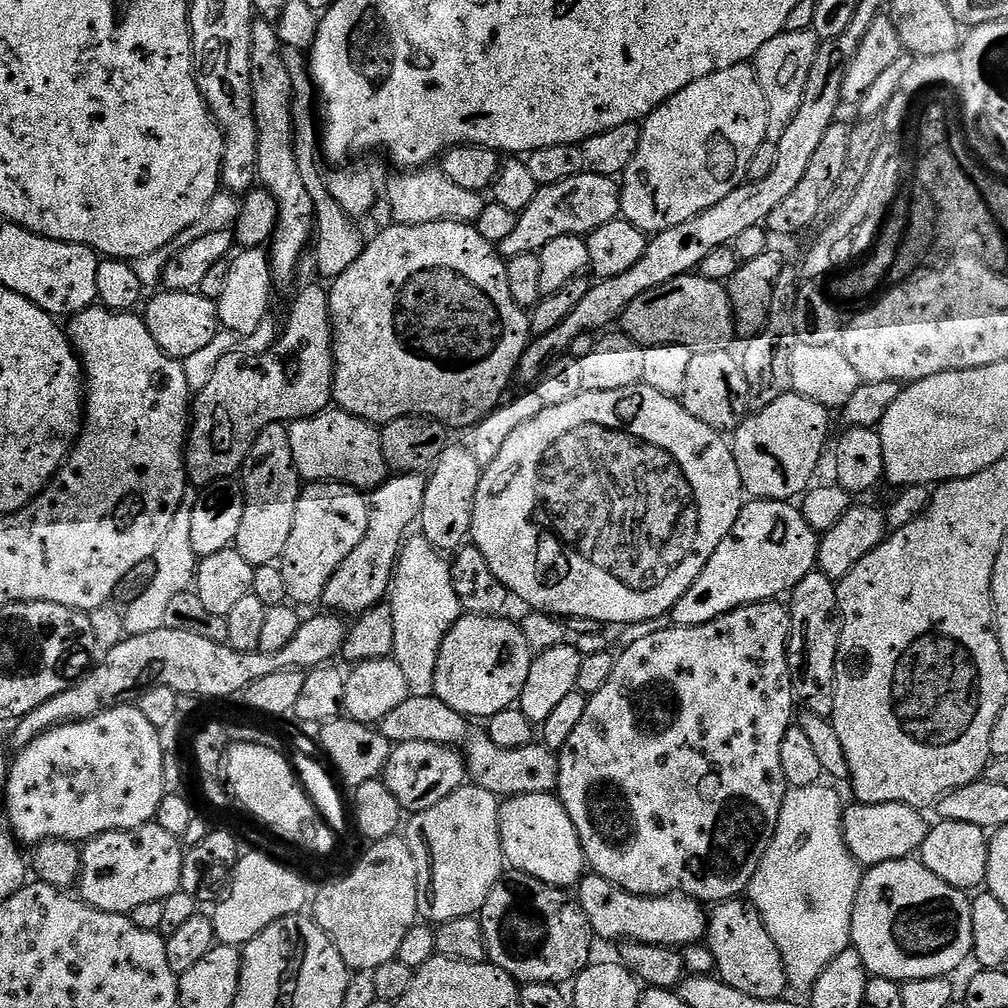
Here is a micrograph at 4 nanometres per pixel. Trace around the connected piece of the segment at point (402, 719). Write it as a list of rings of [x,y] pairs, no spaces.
[[[410,694],[406,702],[402,702],[402,706],[390,710],[390,714],[380,720],[378,730],[382,738],[386,738],[394,746],[406,742],[434,742],[459,750],[464,758],[467,779],[475,787],[490,790],[490,794],[498,798],[552,794],[557,791],[560,782],[560,761],[557,753],[545,748],[540,742],[527,744],[518,750],[502,750],[502,746],[494,746],[494,742],[490,742],[483,727],[475,728],[472,724],[475,723],[469,717],[446,706],[446,702],[442,702],[434,694]]]

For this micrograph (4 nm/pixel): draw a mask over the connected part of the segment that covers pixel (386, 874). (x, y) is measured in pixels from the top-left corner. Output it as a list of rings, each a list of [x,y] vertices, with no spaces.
[[[399,835],[387,836],[384,840],[369,843],[367,847],[364,857],[341,880],[332,880],[314,892],[310,900],[310,915],[332,939],[332,945],[338,954],[342,954],[348,969],[373,973],[383,963],[396,959],[406,930],[417,923],[418,870],[414,866],[414,854],[410,854],[410,846]]]

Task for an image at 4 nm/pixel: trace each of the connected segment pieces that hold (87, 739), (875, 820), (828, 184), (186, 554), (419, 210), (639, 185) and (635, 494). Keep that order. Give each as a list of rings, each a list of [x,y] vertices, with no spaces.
[[[128,707],[111,708],[105,712],[99,712],[97,716],[89,717],[88,720],[73,720],[71,724],[58,724],[55,728],[47,728],[43,734],[31,740],[26,747],[15,753],[8,769],[8,781],[2,790],[2,796],[4,796],[4,812],[8,815],[6,823],[21,845],[35,846],[42,843],[43,840],[87,842],[94,839],[95,836],[101,836],[107,832],[129,832],[140,828],[143,824],[151,824],[155,821],[156,811],[165,796],[162,782],[166,747],[160,741],[161,733],[154,726],[150,726],[150,722],[146,722],[146,717],[141,714],[139,707]]]
[[[859,802],[853,803],[853,808],[850,806],[844,808],[844,821],[842,822],[842,830],[844,831],[844,841],[846,842],[846,846],[850,850],[850,854],[856,861],[861,864],[865,869],[873,868],[876,864],[881,864],[882,862],[894,862],[895,860],[907,860],[909,858],[915,857],[917,853],[919,853],[920,847],[922,846],[922,842],[926,838],[926,834],[928,833],[930,824],[929,821],[924,821],[919,811],[915,808],[911,808],[910,806],[906,806],[905,804],[862,804]]]
[[[833,122],[826,130],[826,134],[822,134],[822,142],[819,143],[818,150],[814,150],[814,158],[810,158],[810,167],[806,170],[806,175],[802,177],[802,182],[798,182],[798,190],[793,190],[770,213],[766,228],[773,237],[792,236],[795,232],[800,232],[803,228],[808,228],[812,223],[820,220],[822,206],[826,198],[830,198],[830,190],[834,190],[838,182],[842,174],[842,166],[846,166],[846,150],[850,146],[850,128],[849,125],[840,123]]]
[[[191,503],[181,504],[178,514],[174,514],[174,522],[166,529],[166,534],[162,534],[162,542],[158,542],[154,565],[156,569],[152,572],[152,581],[140,592],[140,597],[133,602],[124,612],[124,630],[127,635],[137,636],[138,634],[150,634],[150,630],[158,630],[164,627],[164,615],[166,614],[166,605],[172,601],[178,594],[189,591],[193,587],[196,578],[196,566],[198,558],[190,546],[190,514],[192,513]]]
[[[432,166],[419,170],[404,170],[388,184],[388,208],[392,211],[391,219],[398,224],[425,224],[439,220],[462,220],[475,222],[478,214],[482,214],[486,203],[479,192],[462,190],[462,186],[454,186],[450,178]]]
[[[751,63],[730,66],[690,82],[686,90],[678,90],[678,94],[662,102],[662,106],[655,108],[642,121],[638,150],[634,158],[630,158],[630,166],[626,166],[620,184],[623,219],[646,234],[670,230],[670,226],[690,222],[690,218],[702,214],[702,210],[710,210],[714,202],[722,202],[730,190],[745,183],[750,158],[754,158],[758,146],[767,140],[768,107],[756,69]]]
[[[641,382],[634,386],[626,386],[626,390],[579,392],[577,396],[570,398],[570,402],[544,407],[542,414],[538,414],[538,418],[530,418],[530,422],[526,422],[519,430],[514,430],[514,434],[510,434],[510,438],[506,438],[506,446],[502,446],[502,450],[498,450],[498,458],[494,458],[494,462],[490,462],[490,466],[480,473],[477,497],[474,498],[470,540],[474,547],[482,550],[482,558],[486,558],[486,562],[490,562],[490,570],[494,570],[498,582],[505,584],[509,593],[515,599],[517,596],[522,603],[529,604],[527,607],[531,611],[548,613],[555,618],[592,620],[595,624],[601,626],[607,626],[607,624],[627,626],[629,624],[641,624],[647,620],[659,620],[671,613],[673,606],[678,602],[678,598],[682,598],[682,594],[686,594],[686,590],[690,590],[690,586],[696,581],[698,574],[702,574],[706,562],[710,562],[710,554],[714,554],[714,550],[718,550],[718,542],[722,542],[722,538],[726,538],[726,534],[730,534],[734,522],[738,522],[738,514],[743,510],[745,503],[746,493],[742,486],[742,478],[738,474],[738,462],[734,462],[731,443],[721,433],[715,432],[710,426],[706,426],[706,422],[698,422],[698,418],[694,418],[694,414],[687,412],[677,397],[658,394],[658,390],[650,390],[650,386]]]

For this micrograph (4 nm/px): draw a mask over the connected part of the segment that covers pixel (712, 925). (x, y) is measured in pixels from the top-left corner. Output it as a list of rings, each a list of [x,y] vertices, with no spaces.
[[[737,898],[719,901],[713,908],[716,909],[713,912],[711,909],[708,916],[706,943],[710,954],[714,954],[719,979],[726,981],[730,986],[734,986],[734,990],[742,990],[742,994],[750,994],[750,998],[781,999],[789,991],[782,954],[778,954],[778,946],[774,946],[774,938],[770,938],[756,907],[747,899]]]

